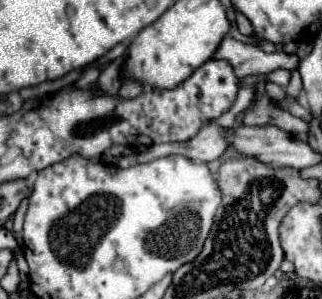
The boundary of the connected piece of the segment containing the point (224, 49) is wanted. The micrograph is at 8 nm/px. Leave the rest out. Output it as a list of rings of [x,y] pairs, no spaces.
[[[230,34],[222,40],[214,58],[228,60],[234,66],[238,78],[248,78],[248,76],[254,76],[254,74],[264,76],[264,74],[278,70],[278,68],[292,72],[300,64],[298,54],[286,54],[282,50],[266,54],[262,48],[258,48],[254,44],[238,42]]]

